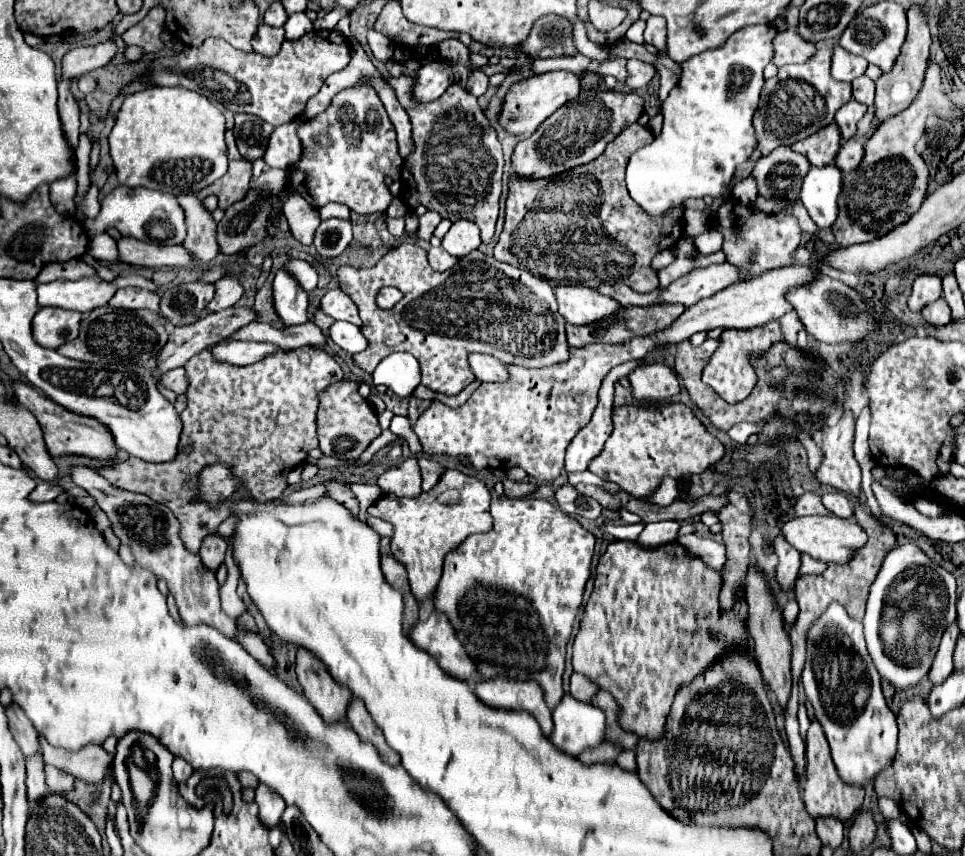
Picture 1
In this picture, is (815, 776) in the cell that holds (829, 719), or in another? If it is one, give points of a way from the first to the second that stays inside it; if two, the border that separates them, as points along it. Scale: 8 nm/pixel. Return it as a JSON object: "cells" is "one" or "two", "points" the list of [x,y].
{"cells":"two","points":[[815,719],[819,721],[819,724],[821,724],[825,731],[832,759],[841,780],[847,784],[856,784],[863,787]]}

